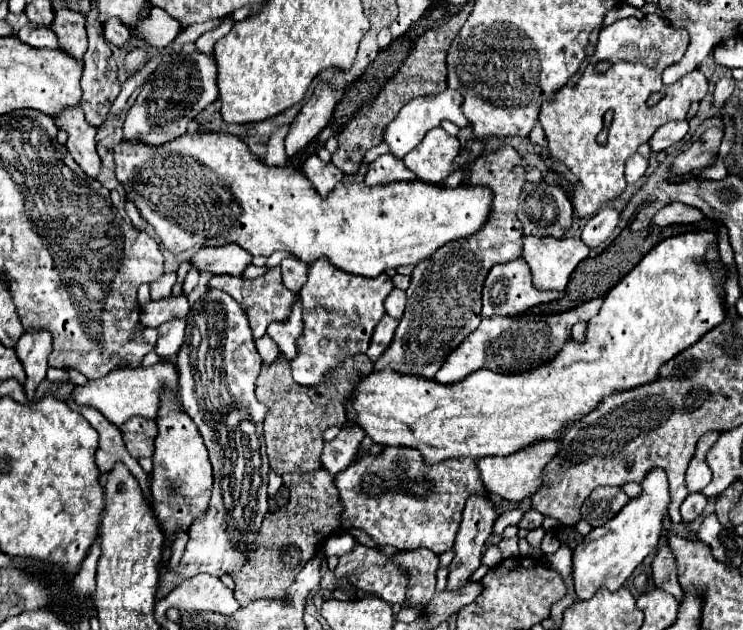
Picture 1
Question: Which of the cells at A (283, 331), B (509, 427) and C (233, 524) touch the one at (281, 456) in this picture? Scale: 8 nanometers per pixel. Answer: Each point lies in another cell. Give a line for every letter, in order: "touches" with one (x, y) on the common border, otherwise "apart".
A: touches (285, 356)
B: touches (352, 393)
C: touches (264, 419)

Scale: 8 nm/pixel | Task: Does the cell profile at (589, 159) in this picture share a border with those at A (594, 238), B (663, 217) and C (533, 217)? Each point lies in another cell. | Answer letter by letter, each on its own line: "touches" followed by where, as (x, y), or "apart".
A: touches (597, 212)
B: apart
C: touches (571, 201)

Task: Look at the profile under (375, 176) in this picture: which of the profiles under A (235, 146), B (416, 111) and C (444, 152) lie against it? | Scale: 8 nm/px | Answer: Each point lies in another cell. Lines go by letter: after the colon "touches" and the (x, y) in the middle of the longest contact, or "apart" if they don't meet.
A: touches (388, 182)
B: touches (395, 154)
C: touches (408, 167)

